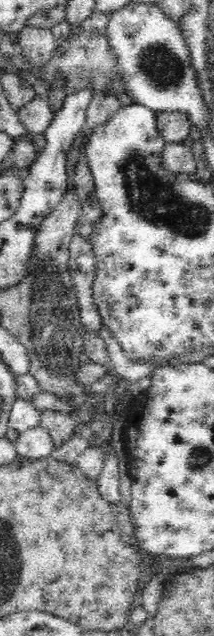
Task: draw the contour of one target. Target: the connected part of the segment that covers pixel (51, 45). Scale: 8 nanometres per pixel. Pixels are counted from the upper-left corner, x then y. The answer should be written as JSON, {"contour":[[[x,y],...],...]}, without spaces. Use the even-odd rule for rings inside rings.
{"contour":[[[25,27],[18,32],[17,41],[32,64],[45,64],[60,39],[51,28]]]}

